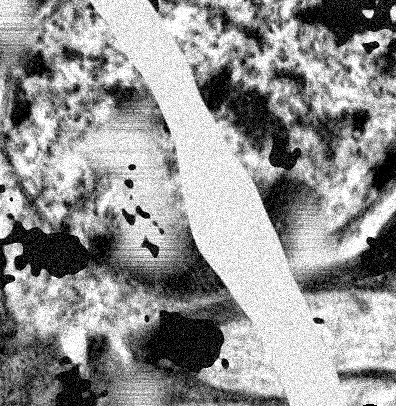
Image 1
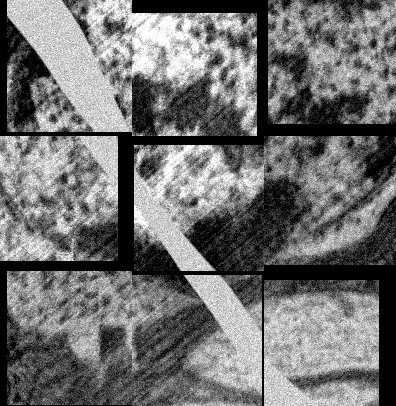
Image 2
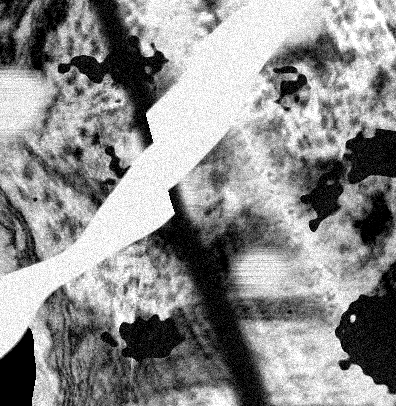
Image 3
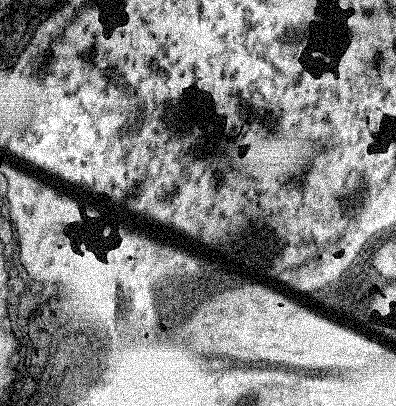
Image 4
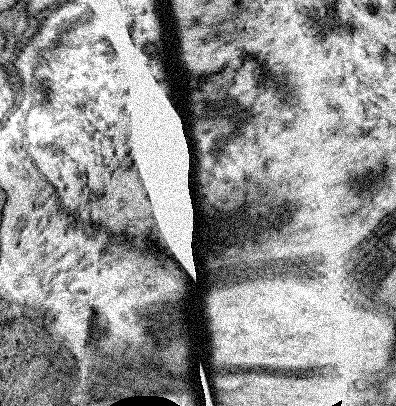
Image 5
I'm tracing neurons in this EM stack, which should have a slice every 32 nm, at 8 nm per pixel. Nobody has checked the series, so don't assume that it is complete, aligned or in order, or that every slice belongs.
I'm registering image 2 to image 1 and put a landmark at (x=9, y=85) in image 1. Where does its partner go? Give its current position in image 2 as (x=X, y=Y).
(x=14, y=87)

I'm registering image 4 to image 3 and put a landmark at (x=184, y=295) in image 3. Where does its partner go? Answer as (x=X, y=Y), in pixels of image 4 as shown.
(x=160, y=270)

